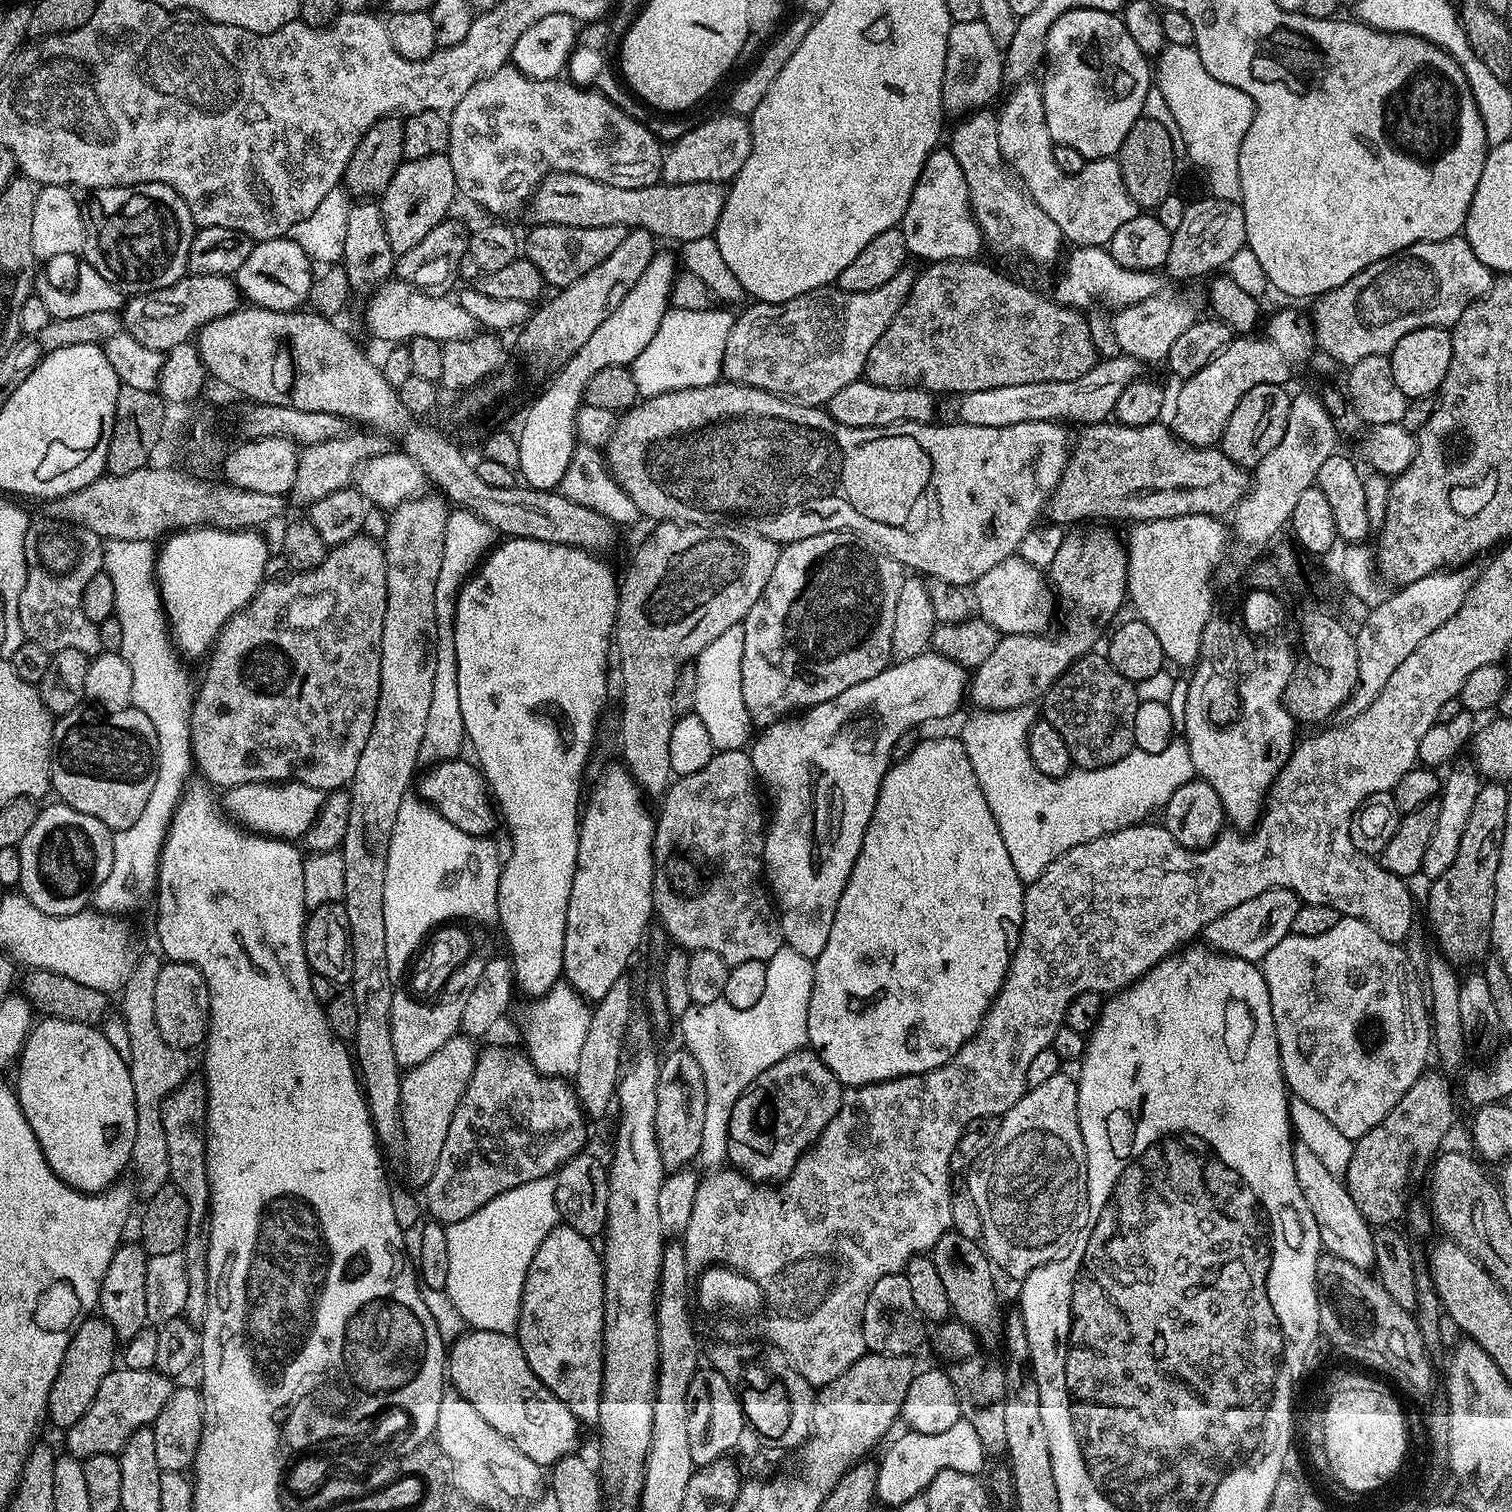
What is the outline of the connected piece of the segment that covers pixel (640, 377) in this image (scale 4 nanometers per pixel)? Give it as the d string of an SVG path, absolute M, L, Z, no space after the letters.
M720 306L706 310L672 308L662 318L650 344L630 366L636 391L641 397L657 396L663 392L701 388L721 379L720 363L724 357L726 338L732 329L733 313Z

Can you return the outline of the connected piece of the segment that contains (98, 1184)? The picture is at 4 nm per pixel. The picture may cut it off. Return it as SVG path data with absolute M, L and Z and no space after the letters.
M44 1018L33 1023L32 1031L25 1038L19 1068L20 1073L14 1079L16 1097L50 1170L77 1192L100 1194L105 1188L111 1188L123 1177L120 1175L124 1167L127 1169L131 1165L134 1150L136 1103L128 1062L106 1042L99 1027L73 1020Z

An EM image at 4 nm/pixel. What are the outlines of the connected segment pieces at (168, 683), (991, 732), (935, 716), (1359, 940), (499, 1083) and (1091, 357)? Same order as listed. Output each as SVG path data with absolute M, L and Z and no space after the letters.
M110 540L104 545L104 567L102 571L114 582L114 615L122 622L122 650L120 657L130 666L130 675L134 678L132 691L132 707L146 714L150 722L154 722L154 734L158 738L156 747L156 781L154 790L150 790L150 798L146 802L146 810L138 814L134 826L115 833L112 837L114 846L114 862L110 866L110 874L106 874L106 882L98 886L91 907L101 914L124 914L140 908L153 899L158 888L160 874L160 851L164 840L168 837L168 827L174 818L176 808L184 797L184 789L190 783L188 774L194 770L192 758L192 704L194 692L188 686L188 676L184 673L181 657L174 647L170 635L168 617L164 614L164 605L160 603L160 590L156 582L156 558L158 548L151 540Z
M1025 706L1023 708L1007 708L1006 710L980 710L972 716L964 724L964 729L958 732L958 738L964 743L966 754L970 758L970 766L974 766L974 778L978 778L978 786L982 786L982 794L986 794L986 806L990 806L990 814L994 814L994 822L998 824L998 830L1002 834L1002 842L1006 842L1006 851L1010 854L1010 862L1014 862L1014 870L1018 874L1018 878L1025 882L1031 882L1038 879L1046 870L1046 866L1050 866L1050 862L1054 862L1062 854L1066 854L1066 850L1074 850L1074 846L1082 846L1082 842L1090 842L1099 836L1105 836L1111 832L1116 832L1120 828L1131 828L1133 824L1143 824L1149 819L1151 812L1159 813L1163 809L1164 804L1170 798L1170 794L1174 794L1174 790L1178 790L1178 786L1182 786L1185 782L1193 779L1197 775L1194 763L1191 762L1190 750L1184 738L1173 739L1170 746L1166 746L1166 750L1162 750L1162 754L1146 754L1139 750L1133 750L1126 754L1118 762L1108 765L1102 769L1090 769L1088 771L1076 770L1066 776L1059 776L1057 780L1052 780L1048 776L1042 775L1035 768L1030 758L1030 750L1028 749L1028 731L1032 729L1034 723L1033 709Z
M929 650L909 660L893 662L886 670L882 670L882 674L878 674L874 678L866 678L866 682L858 682L858 686L850 686L850 690L842 690L842 694L838 694L838 698L809 708L803 715L796 714L791 719L777 720L775 724L769 724L767 728L763 729L759 733L760 737L758 737L759 735L755 737L755 740L757 739L756 745L754 745L754 740L750 748L752 771L757 781L762 785L766 796L766 791L768 791L768 796L772 799L772 808L776 811L773 816L771 813L770 827L764 838L763 875L766 877L767 887L774 897L775 907L778 909L780 934L787 947L798 950L798 954L802 954L811 961L815 961L816 956L822 954L822 950L826 947L826 938L830 938L830 926L834 926L834 910L838 910L838 898L842 898L842 890L846 890L846 882L850 878L850 870L854 870L858 850L862 850L862 838L868 829L874 806L878 802L884 773L893 763L894 742L898 742L898 738L902 738L902 734L906 734L906 730L924 726L927 720L944 720L947 716L954 715L959 710L960 703L966 700L966 689L969 684L970 680L966 675L966 669L961 664L955 664L950 658Z
M1341 916L1338 926L1326 930L1326 934L1314 934L1313 936L1290 934L1286 938L1282 938L1282 942L1278 942L1278 946L1274 946L1274 950L1270 950L1270 954L1266 954L1262 961L1266 990L1270 994L1270 1010L1274 1014L1284 1083L1289 1093L1295 1099L1314 1106L1314 1110L1319 1110L1335 1128L1354 1142L1360 1140L1362 1134L1374 1130L1374 1126L1382 1123L1386 1114L1390 1114L1390 1110L1400 1107L1410 1086L1414 1086L1414 1082L1418 1082L1420 1075L1429 1067L1428 1055L1430 1058L1434 1052L1433 1025L1429 1005L1420 996L1420 989L1415 983L1407 984L1404 981L1404 967L1408 964L1408 956L1403 952L1404 950L1401 945L1391 944L1389 940L1382 938L1382 934L1378 934L1378 930L1374 930L1366 922L1362 922L1358 918Z
M488 1048L484 1052L483 1049L477 1055L474 1074L454 1110L454 1118L450 1118L450 1130L446 1130L446 1142L442 1145L442 1158L438 1158L438 1166L434 1170L434 1174L430 1174L430 1182L425 1184L422 1189L424 1200L428 1203L428 1212L432 1215L429 1217L445 1226L454 1222L462 1222L466 1218L470 1218L470 1214L474 1214L479 1208L486 1206L486 1202L498 1198L498 1194L502 1194L506 1190L514 1190L514 1186L522 1186L526 1182L534 1182L538 1178L551 1177L571 1156L585 1151L587 1144L584 1143L588 1140L587 1123L589 1124L589 1121L584 1115L584 1109L580 1107L580 1099L576 1097L575 1087L567 1079L540 1075L523 1051L515 1052L512 1048Z
M976 258L937 260L929 263L925 267L928 269L924 273L921 271L917 275L906 302L902 302L898 314L894 314L894 322L890 322L890 326L886 326L882 338L878 338L878 342L874 342L874 350L870 350L866 379L871 384L877 384L883 388L927 388L933 394L941 394L940 392L963 394L978 390L990 390L998 386L1022 386L1026 382L1070 382L1074 378L1082 378L1082 374L1086 374L1098 363L1098 355L1090 336L1088 317L1083 311L1069 308L1066 304L1057 304L1055 299L1049 297L1047 300L1046 297L1028 290L1026 285L1019 284L1016 280L1010 280L1008 277L1002 276L996 269L990 268L986 264L979 264L980 262Z

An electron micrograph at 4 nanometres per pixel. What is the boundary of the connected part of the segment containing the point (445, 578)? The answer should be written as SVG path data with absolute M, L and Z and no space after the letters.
M465 508L449 511L446 522L446 546L442 554L442 570L438 570L438 586L434 586L436 619L440 621L440 641L436 644L434 698L430 702L430 718L426 718L426 732L420 747L421 761L455 760L461 755L460 747L465 747L462 706L458 706L458 670L452 637L452 615L456 613L456 593L460 591L461 584L492 551L497 540L497 533L492 531L492 527L473 512L468 512Z

